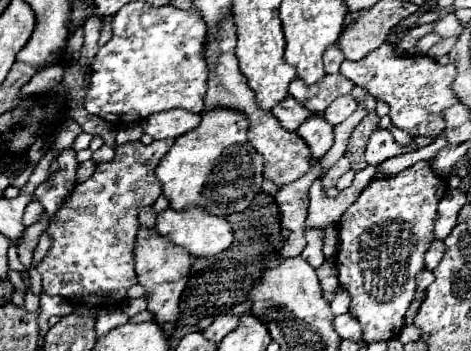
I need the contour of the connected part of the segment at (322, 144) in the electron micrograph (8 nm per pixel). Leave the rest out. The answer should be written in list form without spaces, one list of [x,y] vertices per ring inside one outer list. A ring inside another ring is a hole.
[[[312,114],[306,122],[302,122],[302,126],[298,128],[298,134],[310,146],[310,150],[314,154],[314,164],[334,144],[334,126],[326,124],[326,118],[320,114]]]

